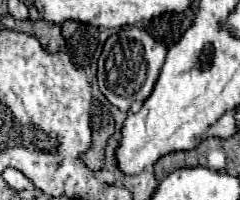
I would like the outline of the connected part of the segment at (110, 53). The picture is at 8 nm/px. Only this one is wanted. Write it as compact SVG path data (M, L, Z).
M133 25L111 35L105 41L105 47L99 57L97 79L99 79L101 93L121 111L129 111L133 101L147 99L151 95L157 83L159 71L165 63L165 55L167 55L167 47L157 43L143 27Z

